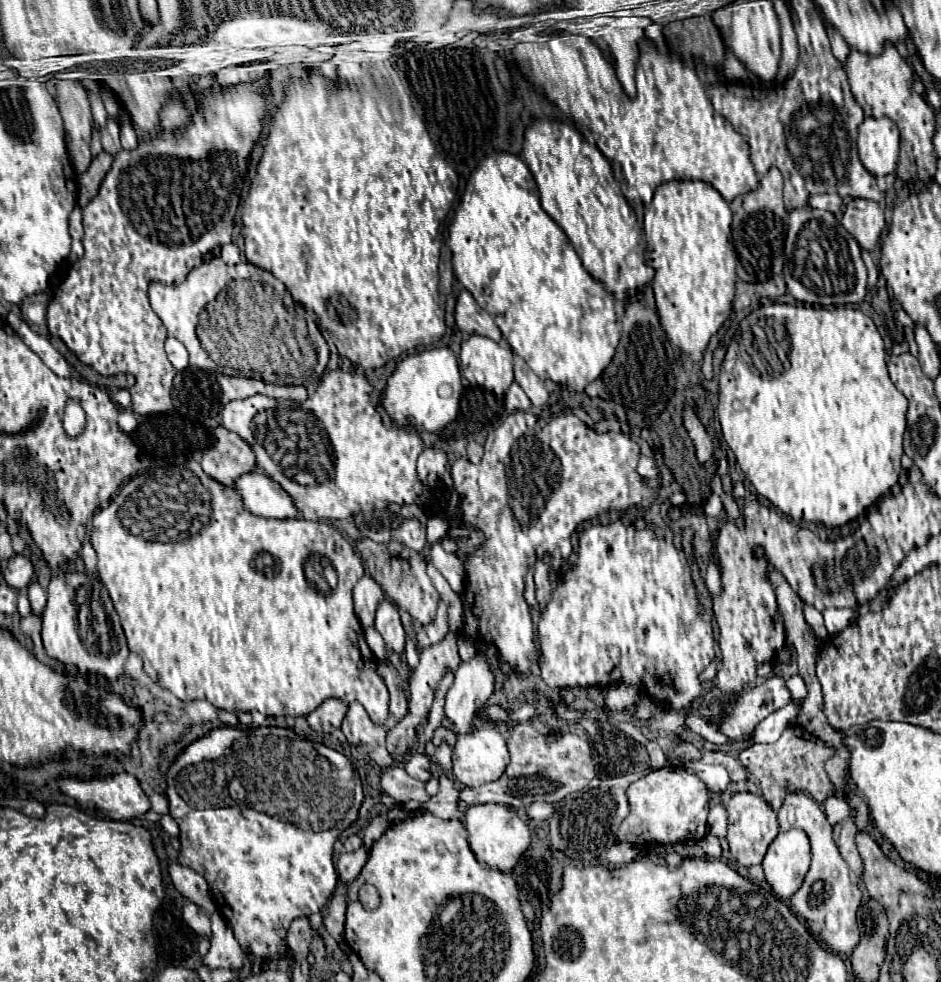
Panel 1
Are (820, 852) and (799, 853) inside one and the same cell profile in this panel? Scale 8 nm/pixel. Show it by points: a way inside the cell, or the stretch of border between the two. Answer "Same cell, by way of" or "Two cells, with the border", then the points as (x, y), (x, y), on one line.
Two cells, with the border (780, 831), (789, 831), (789, 829), (794, 828), (802, 829), (810, 841), (811, 864), (809, 871), (805, 875), (801, 888), (791, 897), (789, 903)

